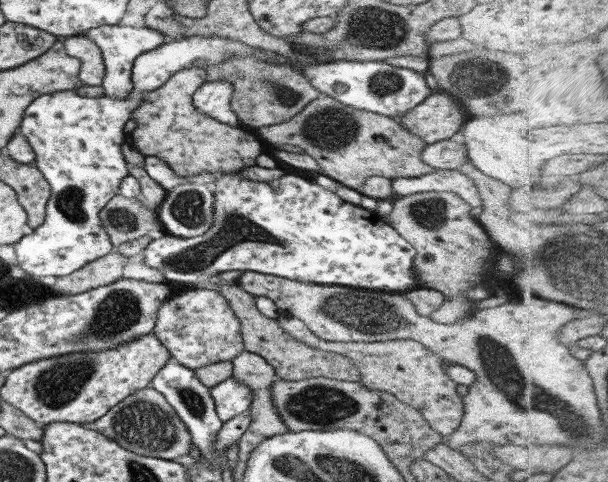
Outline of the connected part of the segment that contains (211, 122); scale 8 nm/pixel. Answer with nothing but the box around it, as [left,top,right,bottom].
[127,67,260,178]

